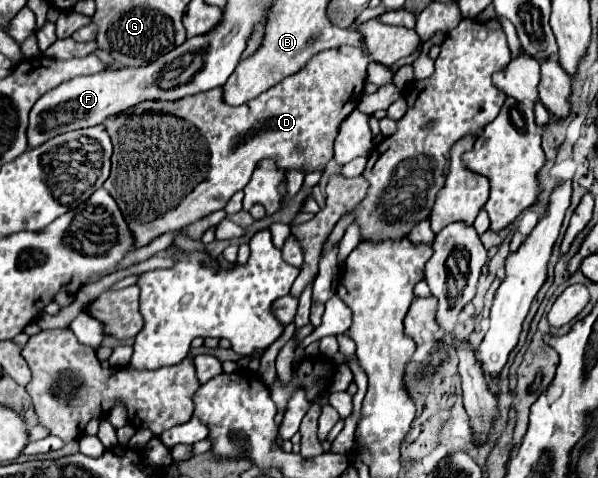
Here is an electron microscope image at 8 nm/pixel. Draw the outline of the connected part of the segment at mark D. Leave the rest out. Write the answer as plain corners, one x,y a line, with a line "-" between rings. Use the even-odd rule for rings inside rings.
380,20
360,24
354,22
350,24
350,30
362,34
364,48
342,46
316,54
310,66
306,66
302,72
296,72
242,106
228,106
222,100
222,88
214,88
176,102
142,102
104,122
114,144
112,174
104,182
104,188
122,210
122,216
134,234
134,248
142,248
164,232
180,230
210,212
222,210
226,202
250,182
250,176
262,158
276,158
278,166
284,170
302,168
306,172
314,172
326,166
334,154
332,146
334,138
338,136
340,122
360,104
360,94
364,92
366,84
366,66
370,62
392,66
400,58
410,56
420,42
414,30
404,26
388,26
-
298,150
304,150
304,156
296,156

